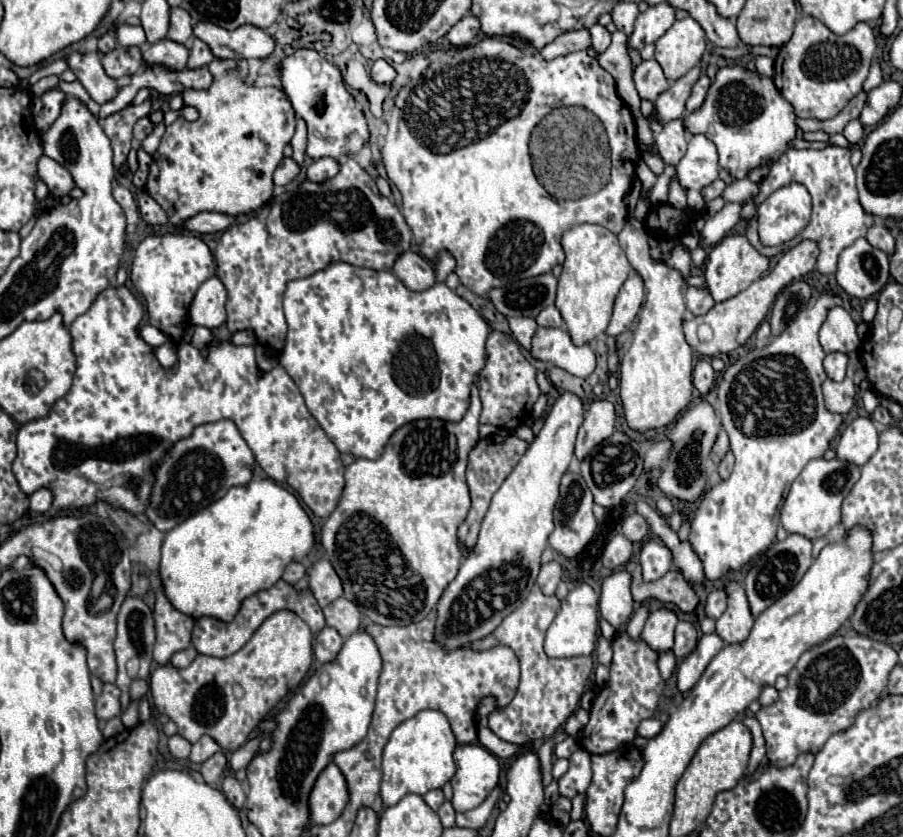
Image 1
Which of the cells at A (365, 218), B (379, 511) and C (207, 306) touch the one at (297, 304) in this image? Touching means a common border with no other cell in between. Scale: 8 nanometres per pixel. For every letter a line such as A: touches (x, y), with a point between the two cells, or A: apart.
A: touches (310, 275)
B: touches (419, 419)
C: apart

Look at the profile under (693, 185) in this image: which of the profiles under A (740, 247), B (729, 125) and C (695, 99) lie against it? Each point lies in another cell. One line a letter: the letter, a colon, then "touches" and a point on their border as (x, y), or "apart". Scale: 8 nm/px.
A: apart
B: touches (714, 145)
C: apart

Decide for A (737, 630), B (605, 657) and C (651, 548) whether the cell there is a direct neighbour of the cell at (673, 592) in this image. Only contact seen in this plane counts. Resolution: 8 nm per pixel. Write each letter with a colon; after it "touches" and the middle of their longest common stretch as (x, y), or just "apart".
A: apart
B: apart
C: touches (642, 574)

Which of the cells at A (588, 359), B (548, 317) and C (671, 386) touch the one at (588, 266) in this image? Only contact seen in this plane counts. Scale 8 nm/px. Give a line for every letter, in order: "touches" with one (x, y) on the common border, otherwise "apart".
A: touches (573, 341)
B: touches (560, 314)
C: touches (624, 252)

